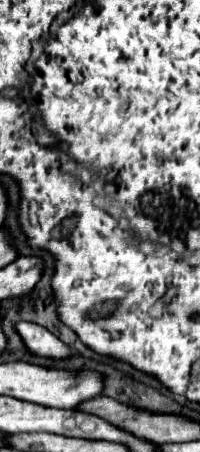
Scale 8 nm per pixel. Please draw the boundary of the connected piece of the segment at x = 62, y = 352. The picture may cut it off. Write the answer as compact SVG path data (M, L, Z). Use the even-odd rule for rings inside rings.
M20 321L16 325L18 333L22 335L28 351L42 355L42 357L54 357L54 359L64 359L70 357L72 351L56 337L52 335L48 329L36 325L36 323L28 323L28 321Z

